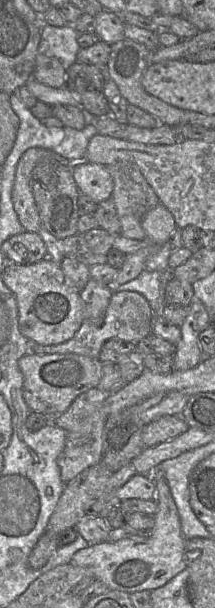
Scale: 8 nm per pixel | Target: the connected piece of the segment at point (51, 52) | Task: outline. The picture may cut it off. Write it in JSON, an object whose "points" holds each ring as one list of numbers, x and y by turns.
{"points":[[43,24,38,53,59,59,67,69,77,61,77,53,81,49,78,35,73,25,57,27]]}

